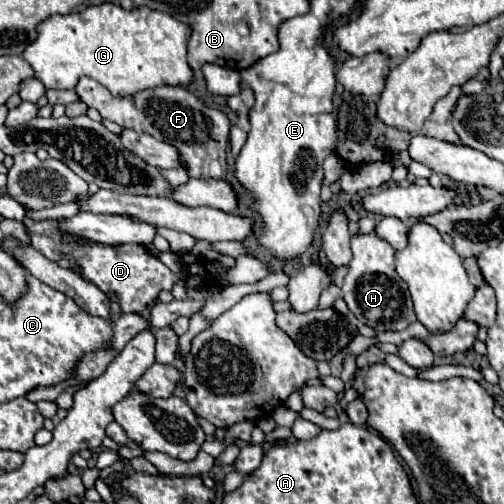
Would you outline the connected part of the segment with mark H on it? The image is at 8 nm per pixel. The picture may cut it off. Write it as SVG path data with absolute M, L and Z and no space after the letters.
M355 235L351 239L353 259L349 261L349 271L341 285L343 299L349 311L365 325L373 327L377 333L383 331L403 331L415 321L413 303L405 281L395 271L395 249L379 239L377 235Z

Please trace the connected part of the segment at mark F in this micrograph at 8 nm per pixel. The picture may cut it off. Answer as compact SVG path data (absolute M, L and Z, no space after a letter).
M83 77L75 91L79 93L79 97L83 99L83 103L87 103L87 107L93 107L101 113L103 119L109 119L125 129L133 129L139 133L147 133L163 143L171 143L177 151L179 151L179 161L181 165L187 169L187 173L199 173L193 177L213 177L213 167L217 165L219 171L225 175L225 149L227 149L227 139L229 139L229 127L231 121L227 117L227 113L219 111L219 109L211 109L207 107L201 99L197 99L195 95L191 95L191 91L183 85L161 85L161 87L153 87L153 89L143 89L131 97L113 97L101 83L97 83L91 77Z

